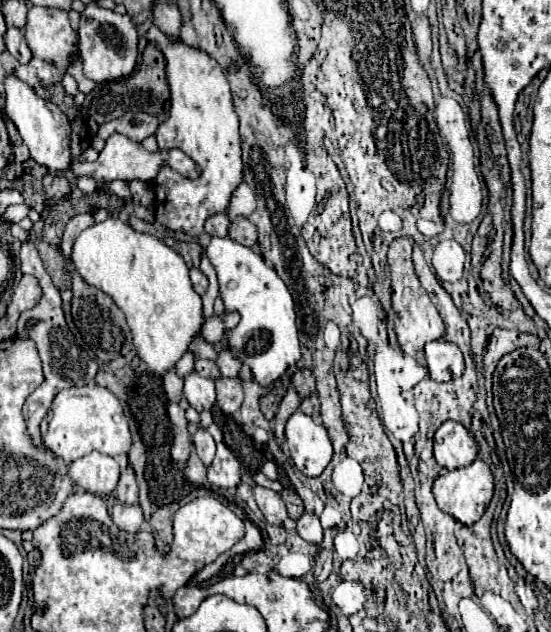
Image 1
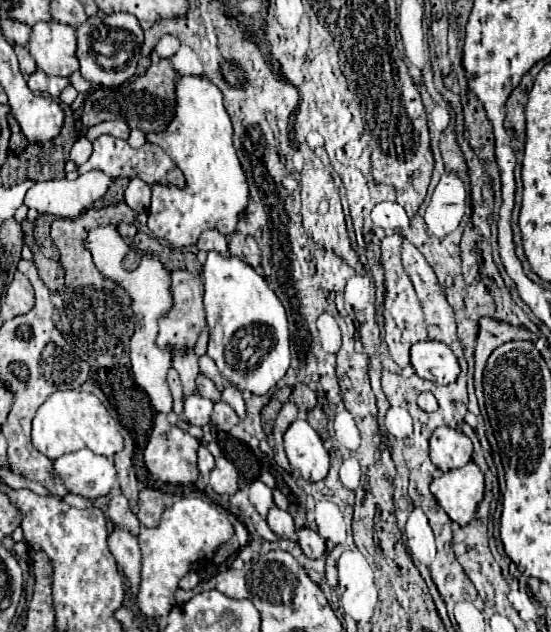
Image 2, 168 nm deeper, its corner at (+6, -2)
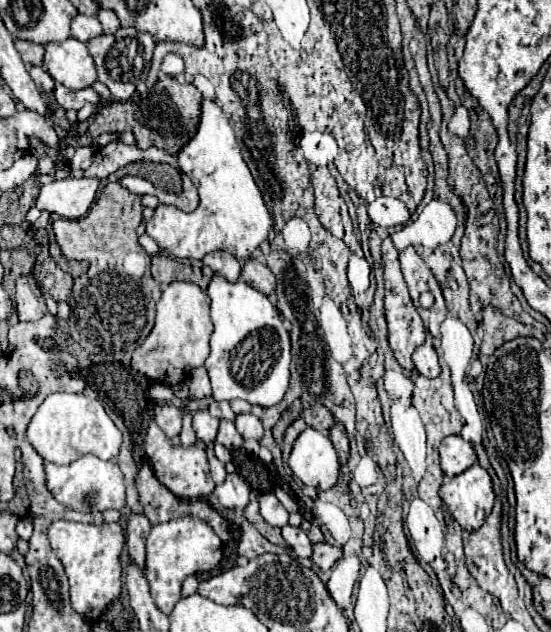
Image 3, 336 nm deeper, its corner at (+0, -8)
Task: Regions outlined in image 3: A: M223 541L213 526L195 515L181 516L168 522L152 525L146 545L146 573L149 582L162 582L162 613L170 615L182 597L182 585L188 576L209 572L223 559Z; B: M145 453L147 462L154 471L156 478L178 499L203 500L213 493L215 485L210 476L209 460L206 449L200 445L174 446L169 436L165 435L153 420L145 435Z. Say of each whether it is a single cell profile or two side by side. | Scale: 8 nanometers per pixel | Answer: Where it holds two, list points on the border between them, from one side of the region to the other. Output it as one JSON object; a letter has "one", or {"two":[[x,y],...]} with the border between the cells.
{"A":"one","B":"one"}

